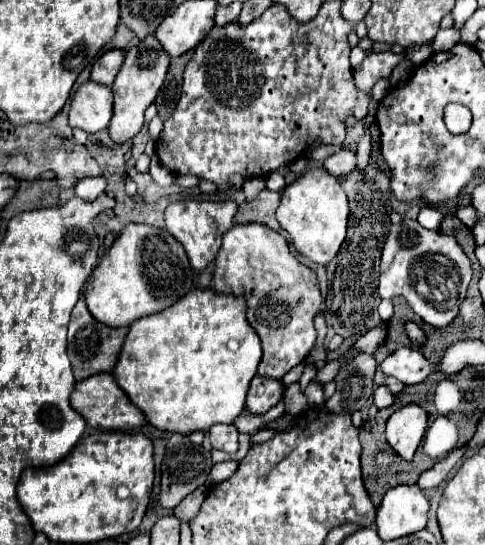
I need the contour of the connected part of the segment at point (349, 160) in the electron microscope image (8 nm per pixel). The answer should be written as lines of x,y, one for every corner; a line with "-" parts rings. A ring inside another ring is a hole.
343,150
343,152
337,152
337,154
329,156
325,160
325,170
329,174
333,174
335,178
339,178
339,180
353,174
353,170
355,170
355,154
351,150

